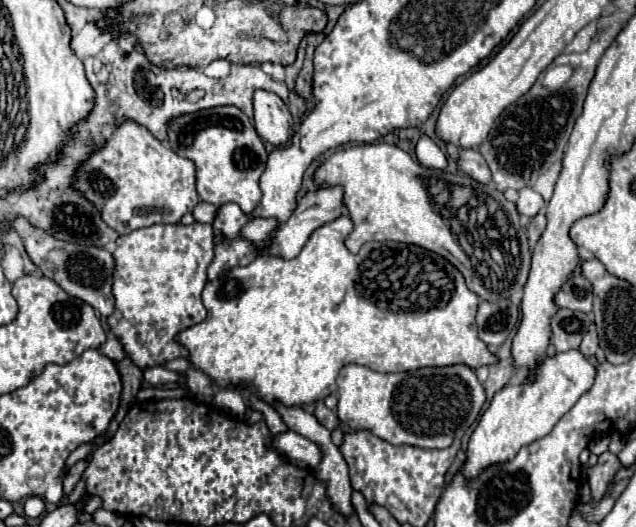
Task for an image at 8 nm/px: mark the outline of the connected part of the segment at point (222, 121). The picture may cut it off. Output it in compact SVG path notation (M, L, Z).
M220 106L200 110L172 120L168 130L170 148L196 164L196 186L204 202L222 206L234 202L244 214L252 214L260 202L260 174L266 168L268 152L262 138L256 134L252 120L236 106Z

